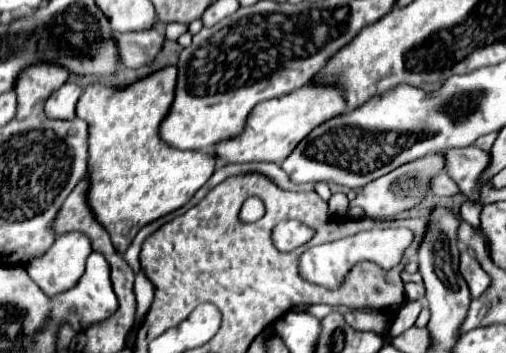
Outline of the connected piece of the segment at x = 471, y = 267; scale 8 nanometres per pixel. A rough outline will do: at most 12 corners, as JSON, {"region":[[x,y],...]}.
{"region":[[461,252],[461,274],[473,298],[489,288],[475,256]]}

